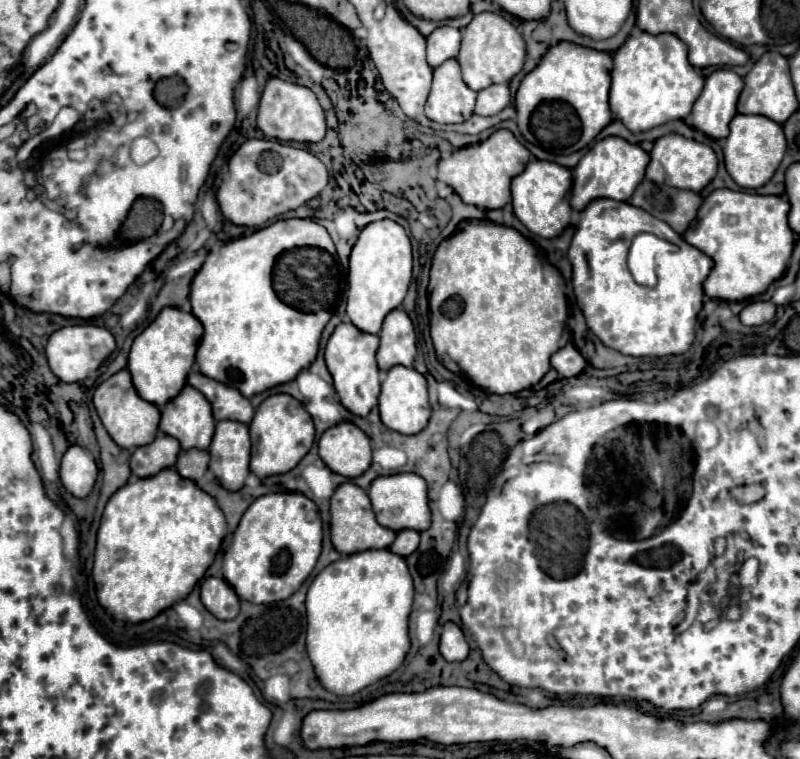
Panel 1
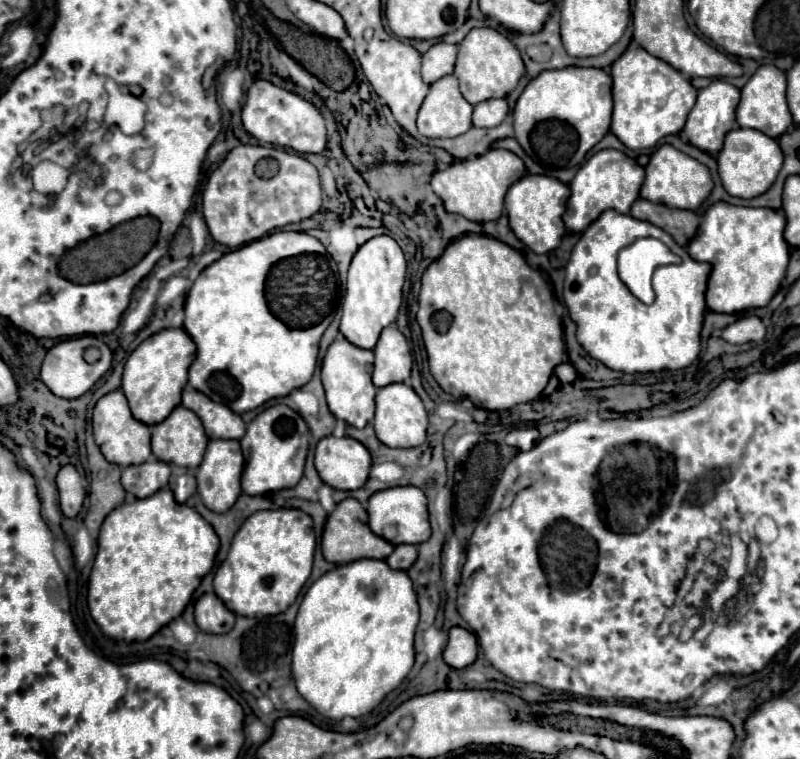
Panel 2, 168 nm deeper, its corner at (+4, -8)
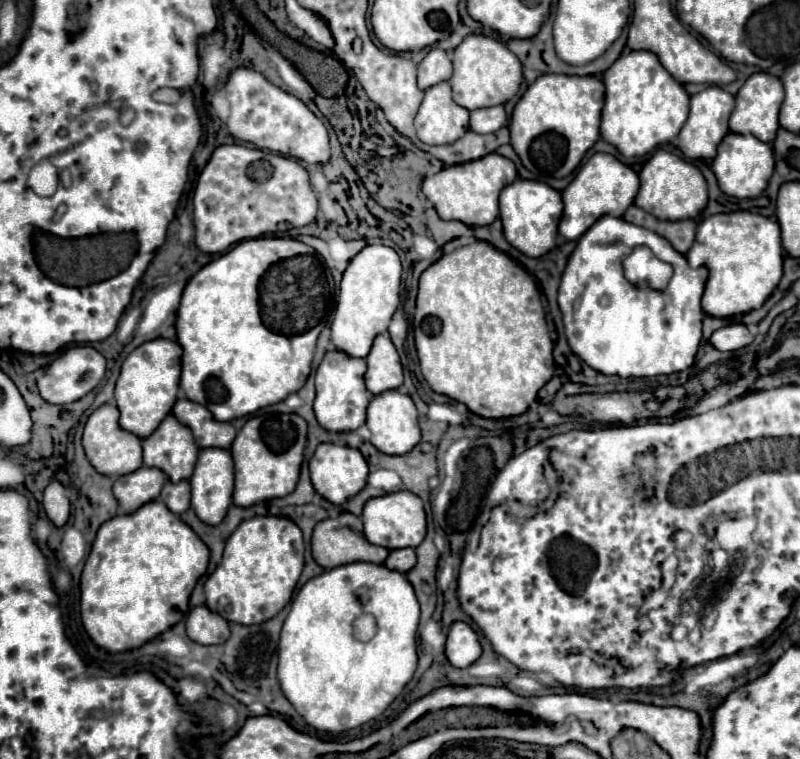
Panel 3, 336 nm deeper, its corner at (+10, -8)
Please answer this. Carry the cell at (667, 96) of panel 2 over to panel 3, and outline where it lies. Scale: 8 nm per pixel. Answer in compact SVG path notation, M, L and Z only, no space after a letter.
M649 51L621 55L605 73L605 107L601 137L625 157L645 155L661 143L669 143L683 127L689 113L689 93L677 83Z

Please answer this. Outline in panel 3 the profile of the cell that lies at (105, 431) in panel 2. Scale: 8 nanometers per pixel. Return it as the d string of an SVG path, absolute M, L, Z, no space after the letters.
M105 403L99 409L91 413L87 419L85 431L83 431L83 449L91 465L109 477L119 477L137 471L143 461L141 461L141 439L133 435L131 431L125 431L119 427L119 409L115 403Z

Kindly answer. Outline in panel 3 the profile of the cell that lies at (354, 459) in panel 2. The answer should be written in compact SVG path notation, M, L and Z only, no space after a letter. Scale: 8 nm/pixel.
M321 443L309 461L309 471L311 471L311 483L315 491L335 505L341 505L349 497L357 495L367 483L367 461L359 453L359 449L347 445Z

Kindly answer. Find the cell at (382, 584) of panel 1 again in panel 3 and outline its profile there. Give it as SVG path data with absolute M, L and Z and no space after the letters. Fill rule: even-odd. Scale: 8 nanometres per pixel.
M359 561L323 571L319 577L309 579L299 589L283 623L279 641L281 675L277 669L283 695L293 703L297 713L319 731L339 733L345 731L345 723L347 729L353 729L371 721L387 709L387 705L401 693L401 689L415 673L417 623L419 603L405 573L389 571L385 565ZM365 613L375 617L377 633L369 641L359 641L353 635L353 621Z

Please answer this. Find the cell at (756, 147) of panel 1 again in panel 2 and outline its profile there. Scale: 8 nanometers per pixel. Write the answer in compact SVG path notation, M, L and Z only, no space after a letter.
M733 129L727 133L725 145L717 157L719 163L719 177L723 181L723 187L729 195L751 199L757 195L763 195L775 181L781 165L783 165L783 153L775 139L763 135L755 129Z

